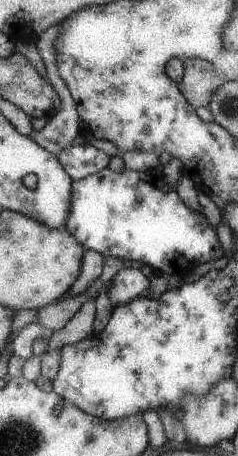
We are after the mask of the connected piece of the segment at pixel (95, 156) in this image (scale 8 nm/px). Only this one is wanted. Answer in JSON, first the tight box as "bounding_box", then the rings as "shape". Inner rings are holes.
{"bounding_box":[57,141,112,181],"shape":[[[77,141],[57,153],[57,158],[66,173],[78,181],[104,169],[112,157],[87,142]]]}

